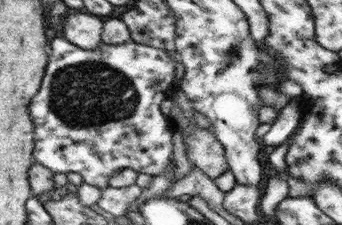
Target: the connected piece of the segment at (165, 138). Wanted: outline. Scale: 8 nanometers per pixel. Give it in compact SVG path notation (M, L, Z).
M51 37L49 41L48 78L44 78L44 90L40 90L40 98L32 102L32 118L36 118L36 162L48 167L52 172L78 172L82 175L84 183L103 189L109 186L110 177L120 170L132 169L138 173L154 176L166 169L174 171L172 163L172 133L170 119L161 111L161 102L168 98L174 87L174 65L178 61L177 56L171 56L164 48L146 46L133 40L124 44L102 43L94 50L84 50L75 44L68 42L64 37Z

